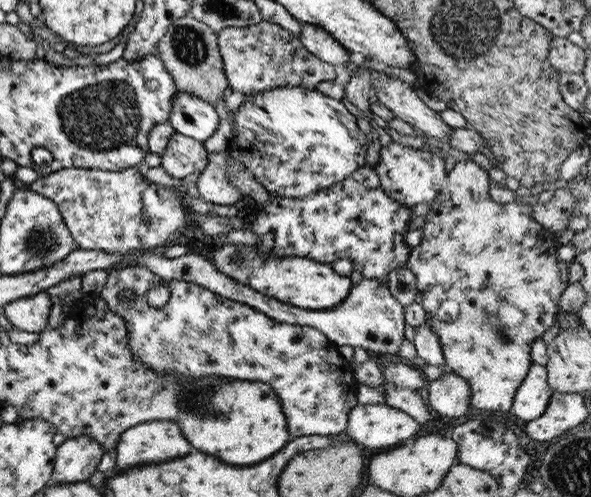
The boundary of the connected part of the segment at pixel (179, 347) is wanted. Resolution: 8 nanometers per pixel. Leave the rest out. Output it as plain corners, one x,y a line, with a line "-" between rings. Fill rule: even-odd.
127,264
108,272
104,287
98,293
108,309
124,320
127,344
136,361
157,373
177,373
183,377
216,375
268,384
281,404
282,415
288,421
286,429
292,433
288,435
288,441
300,435
327,436
344,431
348,411
357,403
356,390
359,383
354,379
354,364
340,356
334,342
313,327
274,321
252,306
222,297
200,285
179,279
166,281
169,298
162,307
150,307
146,303
145,295
152,287
160,285
161,280
158,274
146,266
-
122,290
135,291
132,303
119,301
117,295

